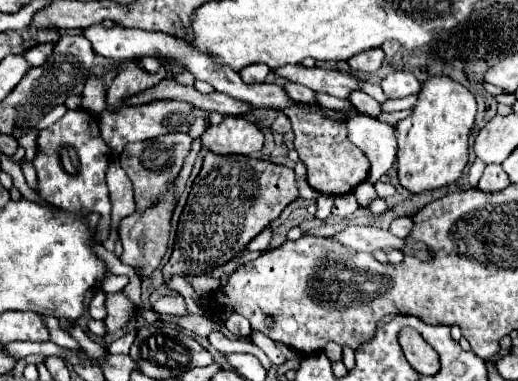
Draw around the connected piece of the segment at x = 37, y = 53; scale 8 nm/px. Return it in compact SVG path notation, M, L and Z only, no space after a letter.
M42 43L42 45L30 47L28 51L24 51L24 59L28 59L30 67L40 67L48 59L52 49L54 49L54 43Z

